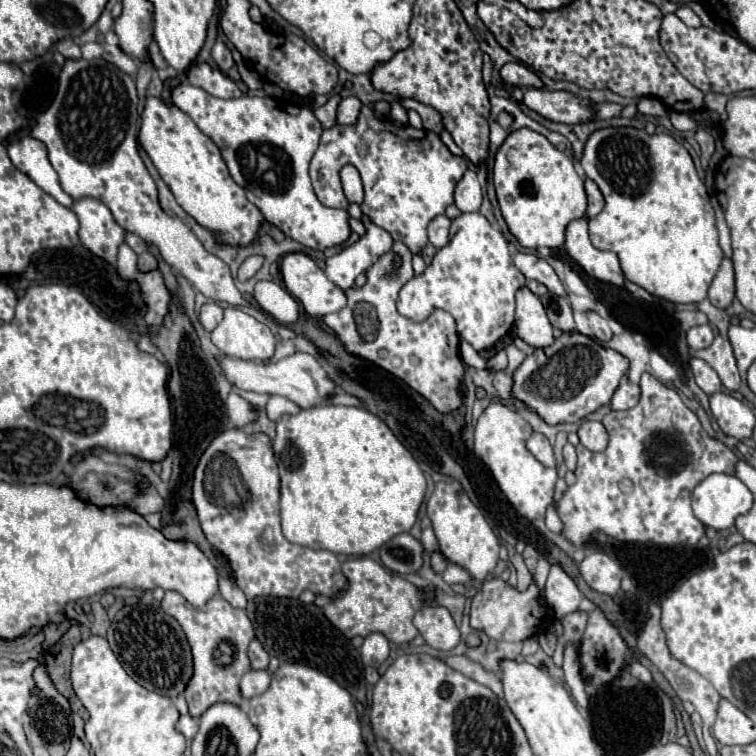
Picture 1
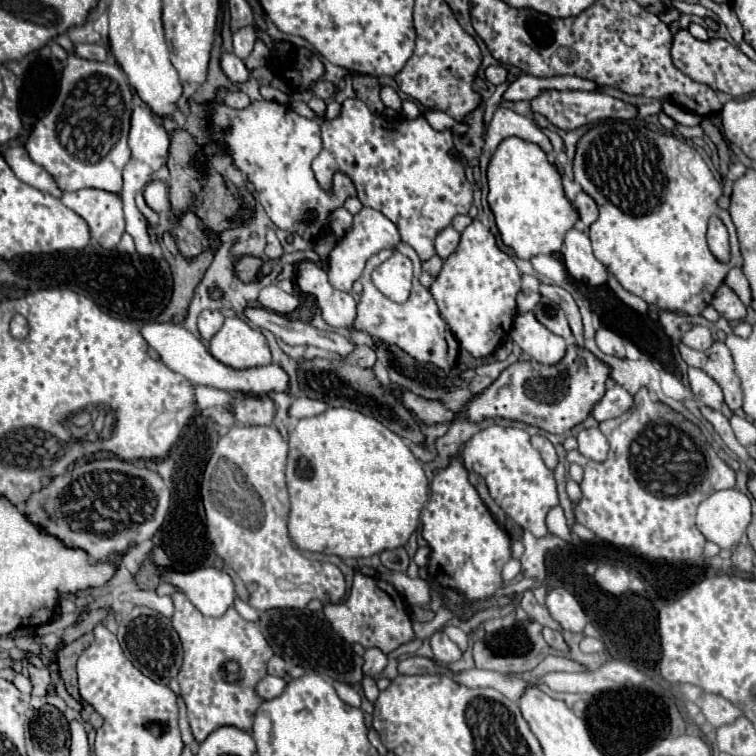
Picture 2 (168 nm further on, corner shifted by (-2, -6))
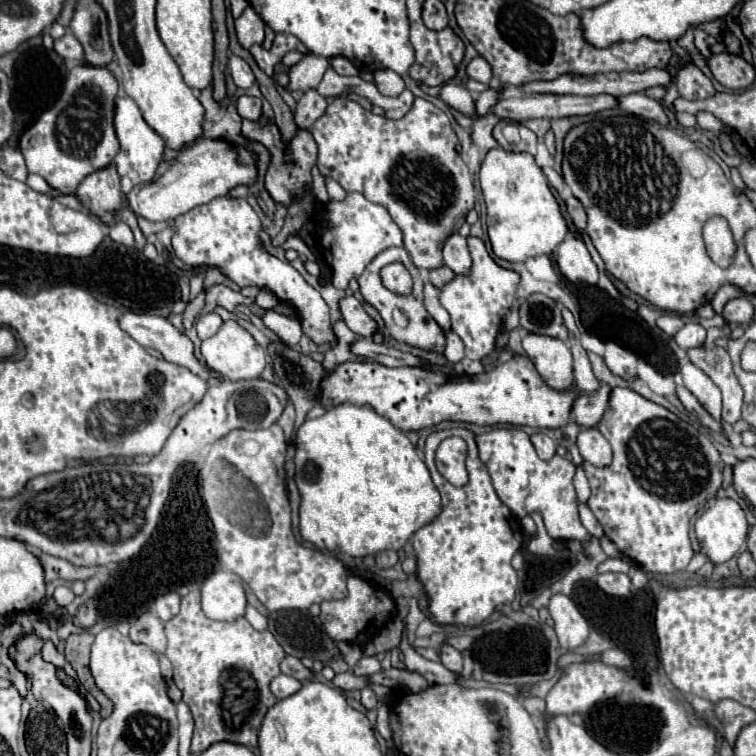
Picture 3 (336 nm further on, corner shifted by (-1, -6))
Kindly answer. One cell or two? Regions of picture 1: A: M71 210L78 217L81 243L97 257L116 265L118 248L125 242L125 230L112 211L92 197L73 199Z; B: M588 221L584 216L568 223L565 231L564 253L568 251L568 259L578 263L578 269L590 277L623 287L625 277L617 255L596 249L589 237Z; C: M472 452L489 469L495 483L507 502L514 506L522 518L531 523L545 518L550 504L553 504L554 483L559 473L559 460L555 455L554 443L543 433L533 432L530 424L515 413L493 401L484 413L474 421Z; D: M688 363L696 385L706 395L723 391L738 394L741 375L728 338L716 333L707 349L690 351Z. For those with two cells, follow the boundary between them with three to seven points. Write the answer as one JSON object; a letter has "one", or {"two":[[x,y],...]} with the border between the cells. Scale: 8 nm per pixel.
{"A":"one","B":"one","C":{"two":[[533,432],[527,438],[525,446],[545,466],[557,468]]},"D":{"two":[[689,357],[701,358],[716,373],[724,390]]}}

